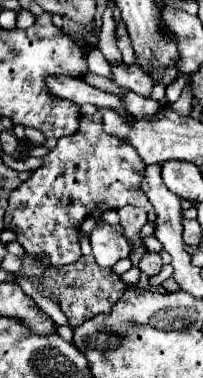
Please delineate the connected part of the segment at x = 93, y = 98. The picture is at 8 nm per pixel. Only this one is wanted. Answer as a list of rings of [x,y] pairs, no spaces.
[[[48,78],[46,84],[60,98],[72,100],[76,104],[92,104],[96,108],[110,108],[110,110],[118,112],[122,118],[126,118],[128,124],[132,122],[126,106],[122,106],[122,100],[118,96],[102,92],[94,86],[88,86],[80,78]]]

